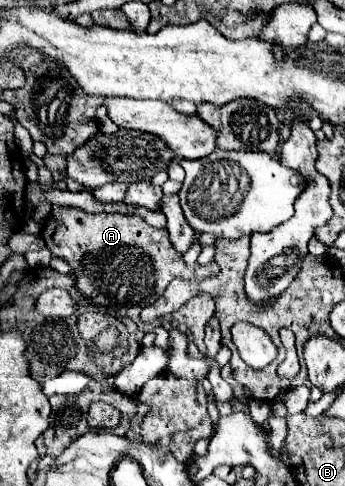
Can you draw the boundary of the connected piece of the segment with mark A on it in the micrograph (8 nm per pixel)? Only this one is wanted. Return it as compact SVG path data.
M52 206L40 236L54 256L60 256L74 268L76 288L82 290L88 300L116 316L132 318L144 332L150 332L150 326L140 320L140 310L152 304L154 294L162 294L172 278L198 280L220 272L216 262L208 266L188 266L172 248L168 230L154 228L138 216L88 214L72 206Z

